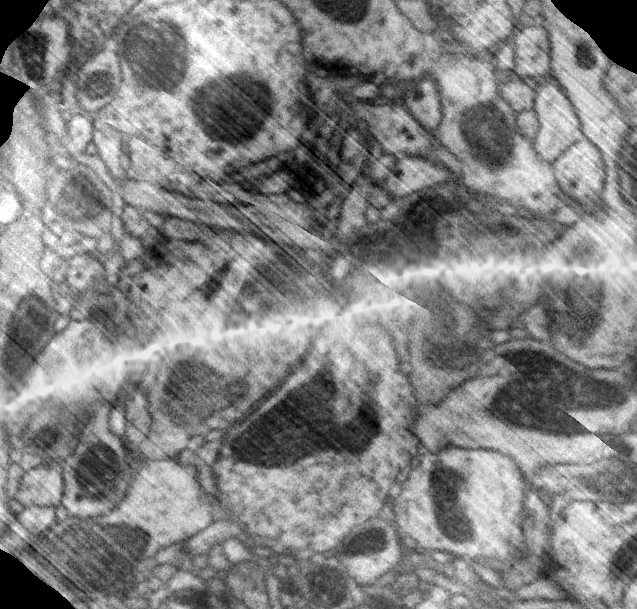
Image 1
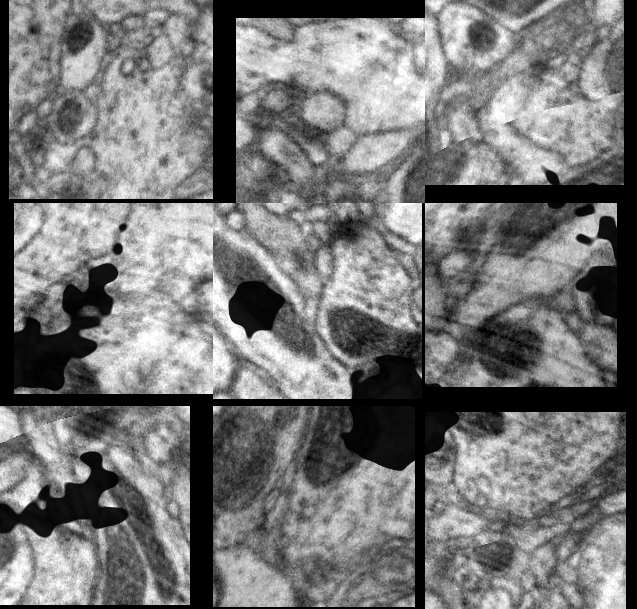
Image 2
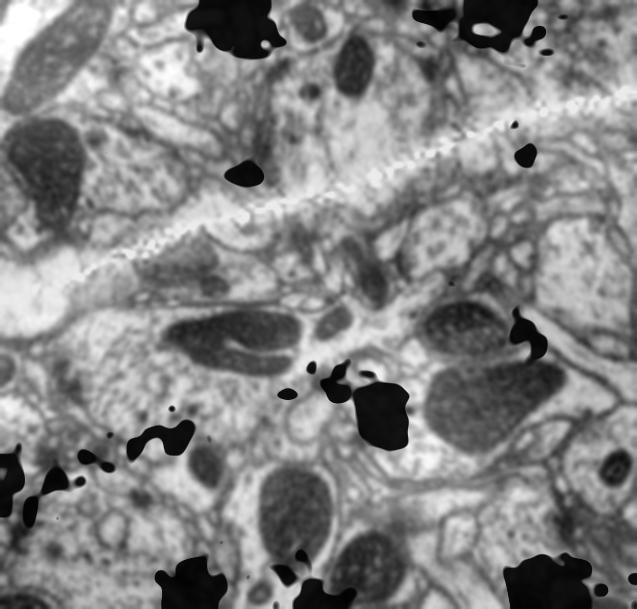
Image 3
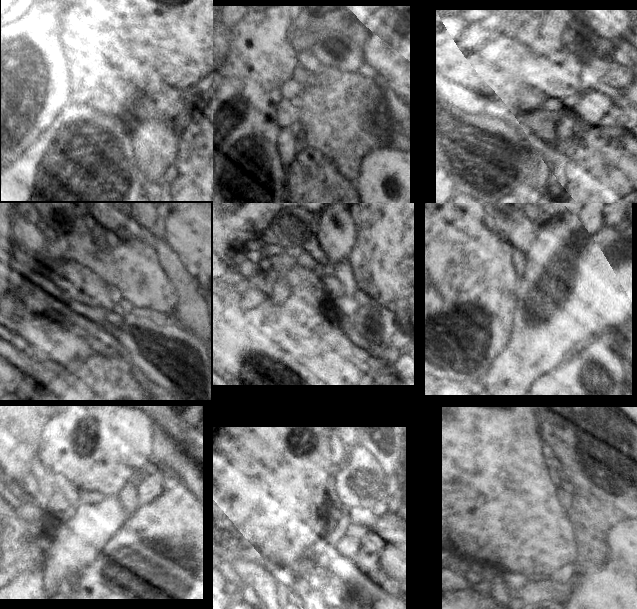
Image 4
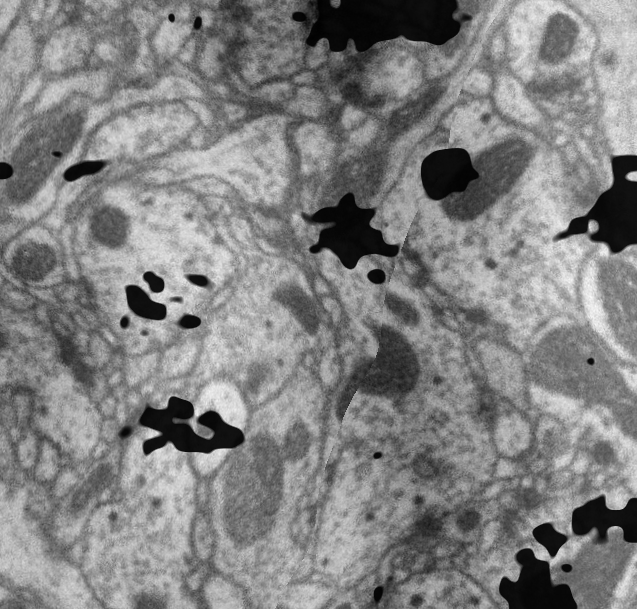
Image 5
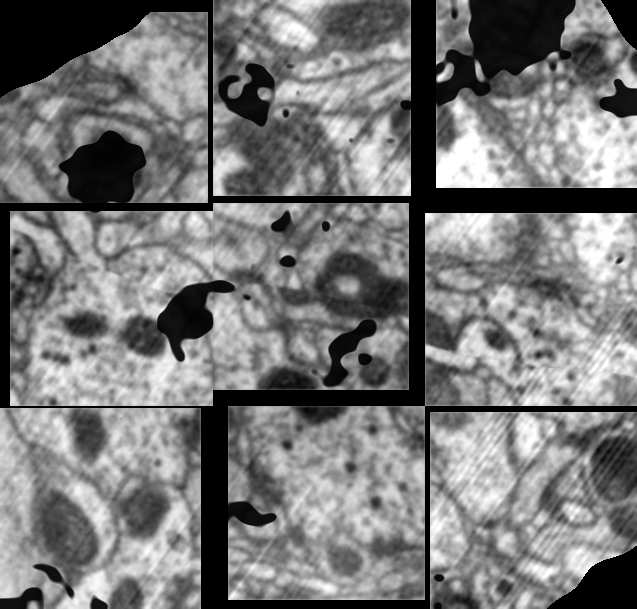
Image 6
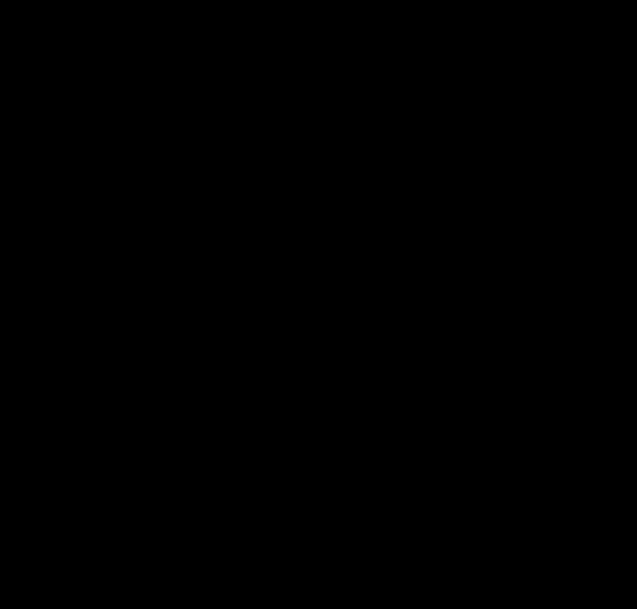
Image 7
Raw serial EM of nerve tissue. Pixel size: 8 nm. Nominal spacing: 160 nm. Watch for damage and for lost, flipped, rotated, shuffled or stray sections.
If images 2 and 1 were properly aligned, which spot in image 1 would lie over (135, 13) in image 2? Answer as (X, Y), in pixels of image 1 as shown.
(441, 552)

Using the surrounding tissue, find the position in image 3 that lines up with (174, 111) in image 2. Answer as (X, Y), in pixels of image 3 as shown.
(145, 598)

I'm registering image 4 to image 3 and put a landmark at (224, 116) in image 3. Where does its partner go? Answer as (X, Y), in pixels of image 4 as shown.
(307, 592)

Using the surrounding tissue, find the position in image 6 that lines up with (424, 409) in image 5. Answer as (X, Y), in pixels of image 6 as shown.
(320, 447)

